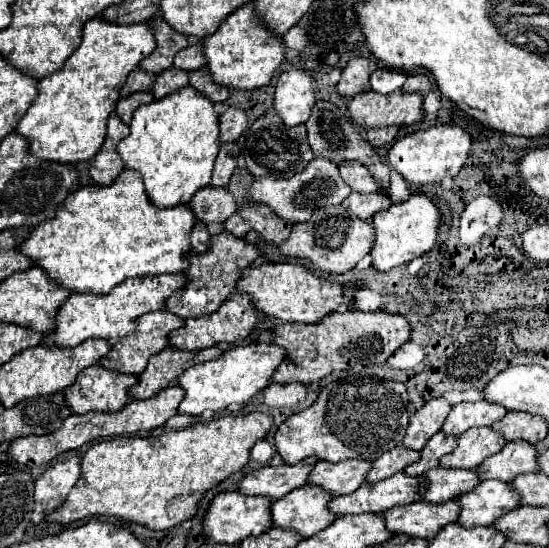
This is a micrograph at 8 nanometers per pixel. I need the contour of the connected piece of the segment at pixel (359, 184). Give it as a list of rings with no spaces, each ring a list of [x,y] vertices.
[[[344,161],[338,165],[340,175],[344,179],[344,183],[356,191],[356,193],[378,193],[380,187],[376,185],[376,181],[372,179],[372,175],[366,171],[366,167],[358,161]]]

